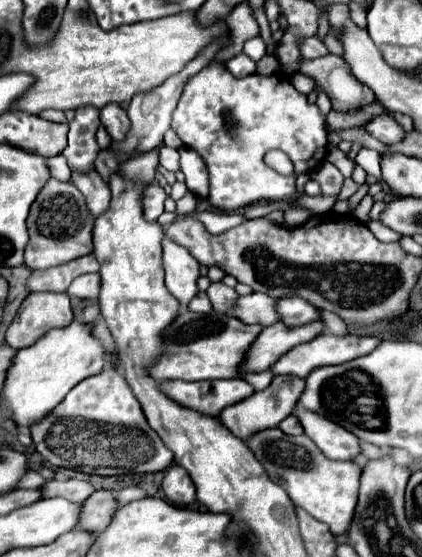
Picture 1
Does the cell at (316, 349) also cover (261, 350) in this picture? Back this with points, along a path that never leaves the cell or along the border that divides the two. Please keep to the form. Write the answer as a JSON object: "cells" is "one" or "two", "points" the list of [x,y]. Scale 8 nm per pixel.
{"cells":"two","points":[[271,371],[271,368],[279,361],[279,358],[283,357],[283,354],[290,352],[299,344],[306,344],[314,340],[325,331]]}

